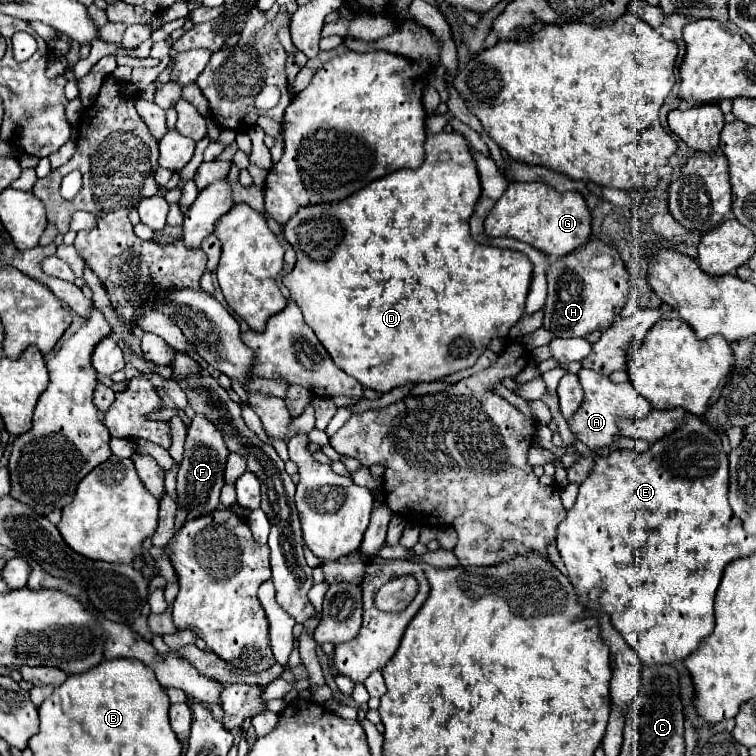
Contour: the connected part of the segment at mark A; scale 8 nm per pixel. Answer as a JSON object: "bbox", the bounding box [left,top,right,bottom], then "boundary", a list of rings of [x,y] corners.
{"bbox":[569,369,651,451],"boundary":[[[581,369],[577,375],[581,379],[585,399],[583,399],[581,407],[569,419],[569,427],[575,431],[577,439],[581,443],[585,443],[591,451],[607,447],[621,437],[621,433],[617,429],[617,417],[619,415],[643,417],[651,411],[651,405],[647,403],[647,399],[629,381],[627,383],[613,383],[607,375],[601,375],[601,373],[589,371],[589,369]]]}

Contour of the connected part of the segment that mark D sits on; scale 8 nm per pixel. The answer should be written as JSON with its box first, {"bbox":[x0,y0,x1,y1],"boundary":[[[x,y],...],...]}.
{"bbox":[283,132,533,393],"boundary":[[[441,132],[428,134],[425,141],[425,161],[419,169],[399,169],[385,177],[375,179],[361,191],[349,195],[337,203],[319,203],[301,207],[283,227],[285,239],[291,243],[293,251],[297,253],[297,265],[291,273],[283,277],[283,285],[289,287],[291,299],[303,311],[305,323],[315,331],[321,345],[331,355],[333,363],[345,371],[347,375],[355,377],[363,387],[369,387],[377,393],[389,393],[391,389],[405,385],[405,383],[419,383],[419,381],[435,381],[445,375],[469,369],[475,365],[477,357],[483,353],[483,347],[493,337],[507,337],[509,329],[523,317],[525,299],[531,285],[533,265],[525,253],[499,249],[491,245],[479,245],[469,235],[469,217],[475,209],[475,203],[481,195],[479,171],[471,153],[467,139],[460,134]]]}

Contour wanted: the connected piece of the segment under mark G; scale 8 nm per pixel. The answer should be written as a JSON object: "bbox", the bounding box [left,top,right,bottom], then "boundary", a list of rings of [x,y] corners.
{"bbox":[485,183,591,257],"boundary":[[[509,183],[503,197],[485,219],[485,233],[489,237],[513,237],[535,249],[563,257],[577,247],[583,247],[591,237],[591,213],[581,193],[557,193],[543,183]]]}

